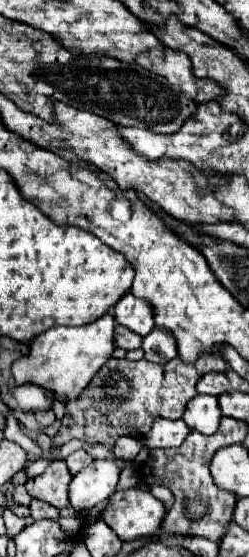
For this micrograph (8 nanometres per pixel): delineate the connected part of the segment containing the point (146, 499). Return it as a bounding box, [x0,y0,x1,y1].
[100,489,164,541]

